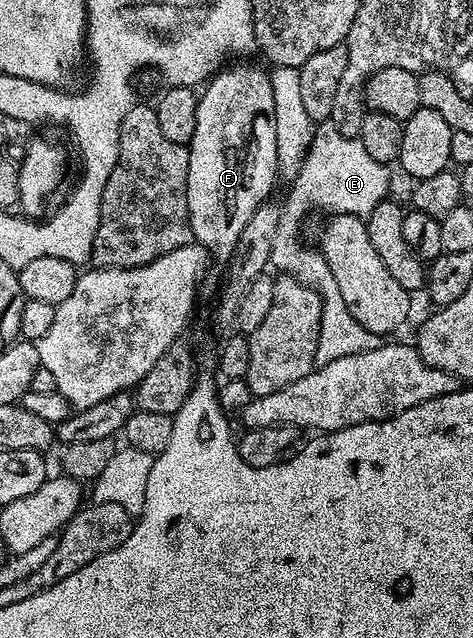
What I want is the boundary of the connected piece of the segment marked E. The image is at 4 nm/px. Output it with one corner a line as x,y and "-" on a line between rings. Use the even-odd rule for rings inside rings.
325,121
316,125
313,132
313,140
305,152
305,160
297,172
295,178
290,179
289,186
291,191
287,194
287,202
282,203
283,215
281,224
277,228
277,239
280,243
291,242
299,234
299,225
303,222
303,217
310,210
324,210
324,215
332,214
352,214
361,219
366,219
368,214
377,208
390,194
391,190
391,169
392,167
385,162
373,160
369,152
365,152
365,144
361,144
358,138
350,138
337,132
337,128
332,122

